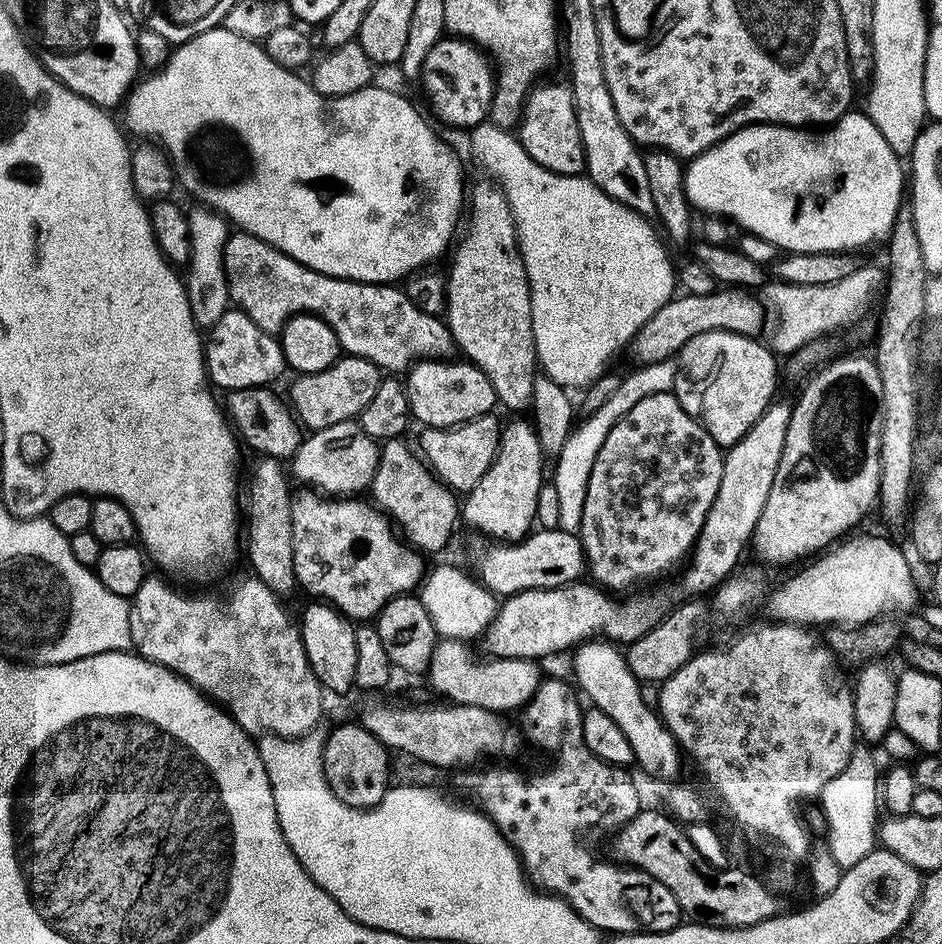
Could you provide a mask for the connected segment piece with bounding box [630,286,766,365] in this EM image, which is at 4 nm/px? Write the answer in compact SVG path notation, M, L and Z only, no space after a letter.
M728 286L701 296L680 294L664 304L662 310L658 310L654 318L650 318L650 322L642 326L642 330L638 330L638 334L632 339L630 353L632 352L637 365L653 364L672 360L680 348L686 346L690 338L698 338L698 334L733 332L756 338L764 328L764 316L766 317L766 309L763 303L748 290L735 290Z

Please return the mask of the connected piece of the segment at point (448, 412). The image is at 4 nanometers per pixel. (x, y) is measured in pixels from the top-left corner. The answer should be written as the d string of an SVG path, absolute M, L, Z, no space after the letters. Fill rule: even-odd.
M467 359L420 360L407 369L404 389L408 391L411 419L424 428L456 428L474 418L489 415L498 401L494 386L479 369Z

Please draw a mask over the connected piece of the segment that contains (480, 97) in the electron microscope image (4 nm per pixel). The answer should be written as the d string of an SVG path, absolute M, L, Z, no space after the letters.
M441 38L440 41L426 54L426 62L422 62L418 83L424 87L428 100L432 103L432 112L444 124L452 128L471 130L474 126L485 123L492 110L492 99L496 89L496 74L493 61L483 48L476 47L470 40L459 38Z

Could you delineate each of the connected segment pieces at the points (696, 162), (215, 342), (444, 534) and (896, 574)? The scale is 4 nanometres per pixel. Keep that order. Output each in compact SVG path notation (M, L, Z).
M856 111L845 112L839 120L819 130L787 124L750 124L739 128L722 142L687 161L684 189L691 198L691 207L699 210L703 206L703 198L696 196L696 187L705 188L716 195L716 204L706 210L708 216L719 216L733 225L741 224L745 233L766 238L766 242L788 254L847 253L875 240L887 241L906 192L906 172L900 169L901 157L895 156L886 138L878 134L878 126L874 126L863 111Z
M230 308L207 333L205 369L217 389L229 392L271 385L272 380L285 372L286 365L279 341L271 333L258 329L245 312Z
M404 438L383 441L378 470L372 479L370 500L417 552L440 552L447 546L456 528L456 520L458 524L461 519L462 508L457 493L447 488L432 473L431 468L418 455L417 449L413 445L411 448L406 441Z
M858 536L856 538L851 537L842 543L839 543L834 549L823 553L820 557L817 557L816 562L812 563L808 568L796 573L792 578L788 579L776 592L775 590L769 595L768 602L768 614L769 619L779 623L799 624L808 628L815 627L814 624L824 624L823 626L849 626L856 627L858 624L869 624L872 621L881 619L883 616L896 614L898 610L910 610L912 609L918 598L917 592L914 590L914 576L912 574L912 568L905 556L905 554L888 539L882 536Z

